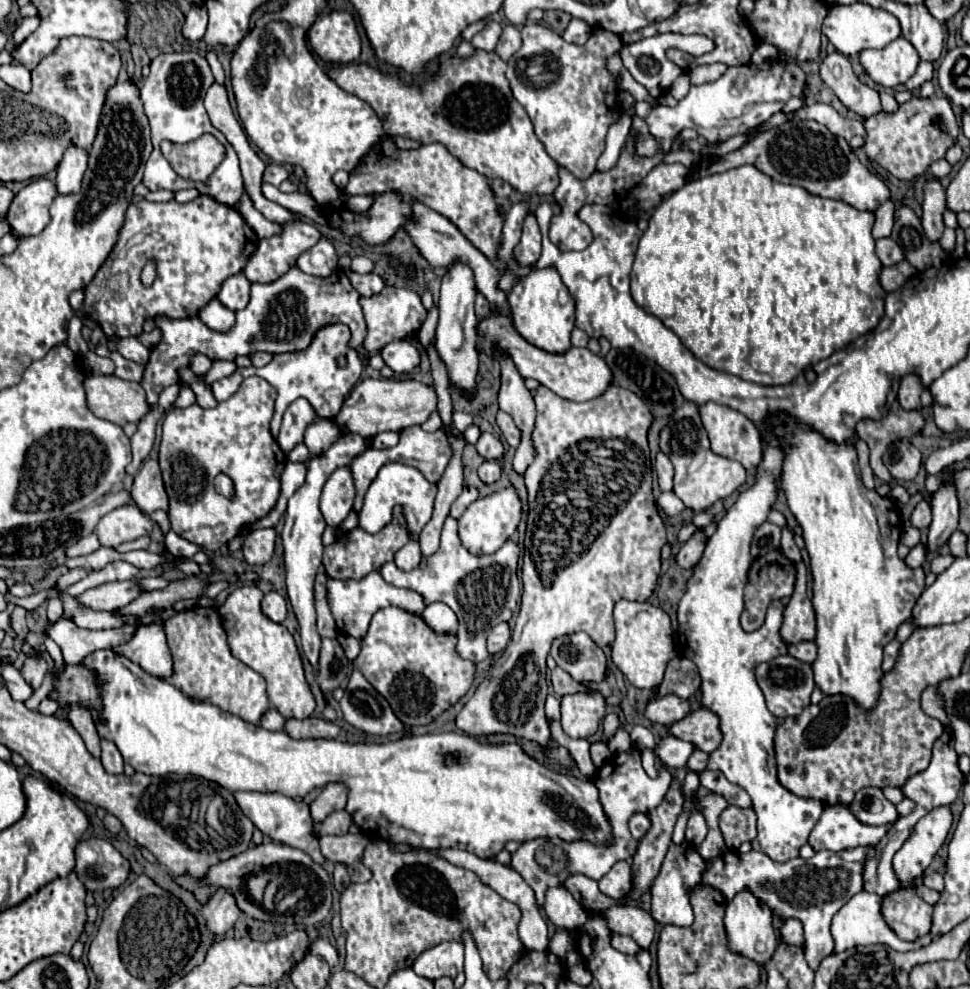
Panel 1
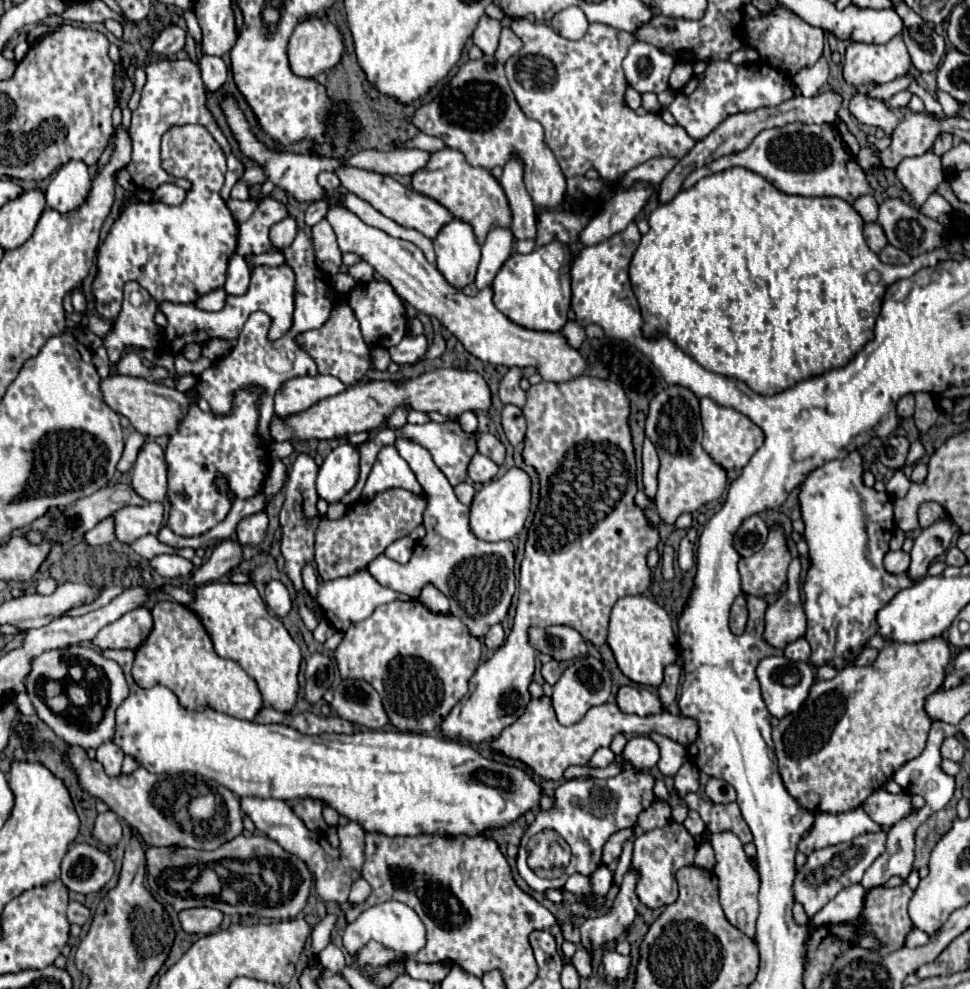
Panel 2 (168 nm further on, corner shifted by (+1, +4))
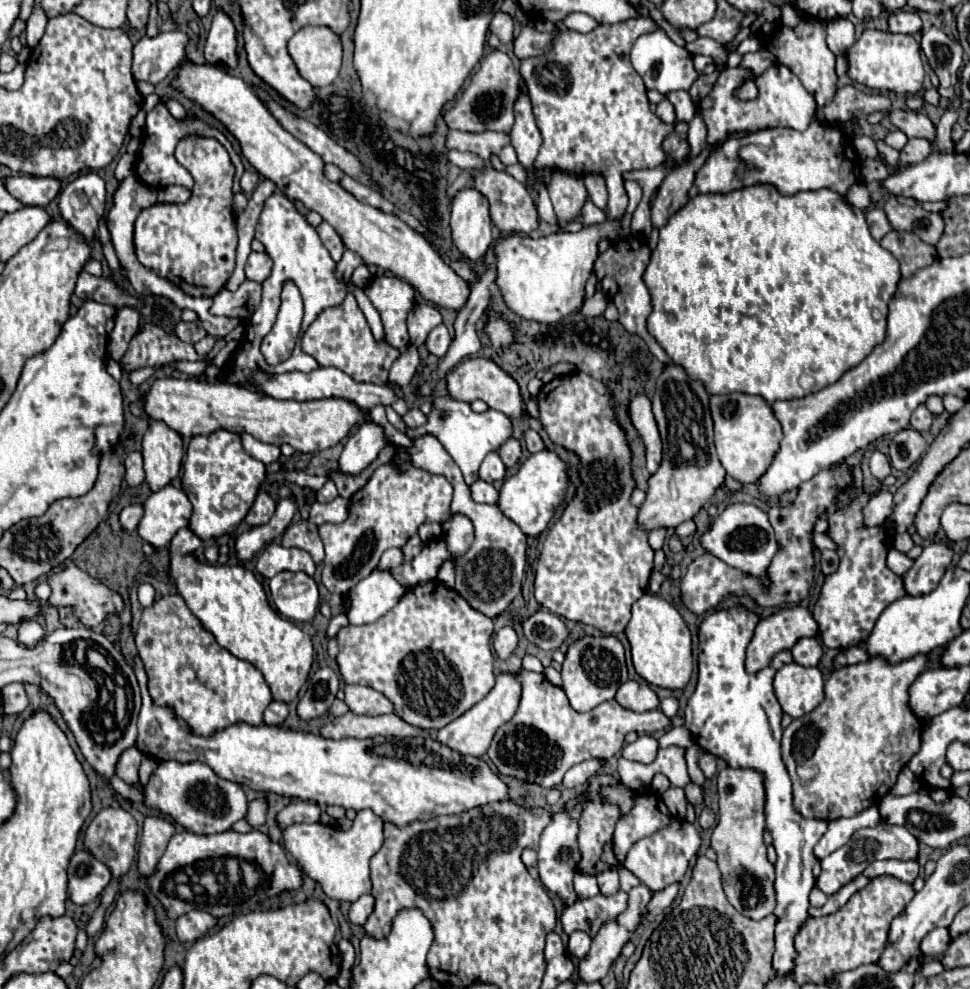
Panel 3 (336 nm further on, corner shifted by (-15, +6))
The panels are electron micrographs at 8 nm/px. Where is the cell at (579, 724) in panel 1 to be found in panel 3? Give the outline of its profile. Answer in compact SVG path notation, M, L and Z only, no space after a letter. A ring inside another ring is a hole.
M584 635L568 645L560 673L562 673L562 689L568 695L570 705L576 711L590 711L596 705L614 699L618 687L628 681L624 647L614 635L606 635L606 637Z

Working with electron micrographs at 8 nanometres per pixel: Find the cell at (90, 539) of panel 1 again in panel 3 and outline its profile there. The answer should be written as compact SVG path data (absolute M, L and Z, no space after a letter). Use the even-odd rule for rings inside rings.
M134 503L134 505L128 505L122 509L120 513L120 523L126 531L134 531L140 523L140 517L144 515L144 507L140 503Z

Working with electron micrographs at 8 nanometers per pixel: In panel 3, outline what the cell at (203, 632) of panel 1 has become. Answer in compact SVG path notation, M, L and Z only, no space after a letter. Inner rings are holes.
M180 595L162 597L162 599L156 601L152 607L144 609L142 619L140 619L140 625L138 625L138 631L136 631L136 647L138 647L140 659L142 659L144 669L146 669L146 675L148 675L148 691L150 691L152 701L154 701L156 705L168 705L168 707L192 729L192 733L200 733L200 735L208 737L208 735L218 733L220 729L226 729L228 725L234 725L234 723L240 723L240 721L244 721L244 723L248 723L248 725L260 725L260 723L262 723L262 713L264 713L264 709L266 709L266 707L270 705L270 701L272 701L270 689L268 689L268 685L266 685L262 673L260 673L252 663L248 663L248 661L244 661L244 659L238 659L238 657L234 657L230 651L226 651L224 647L220 647L220 645L216 643L214 635L208 633L208 631L200 625L200 621L190 613L190 609L186 607L186 603L184 603L184 599L182 599Z

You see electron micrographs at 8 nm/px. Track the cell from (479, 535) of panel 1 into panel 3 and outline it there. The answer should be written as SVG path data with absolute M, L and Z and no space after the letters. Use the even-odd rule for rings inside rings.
M540 451L530 455L522 467L518 469L516 475L508 477L500 489L500 501L498 507L500 511L512 519L526 535L540 535L550 519L554 517L556 507L564 501L566 489L570 485L568 479L568 465L554 453L554 451Z

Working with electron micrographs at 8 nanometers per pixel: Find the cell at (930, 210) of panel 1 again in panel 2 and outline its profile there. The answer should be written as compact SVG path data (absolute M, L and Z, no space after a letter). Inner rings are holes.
M932 151L920 157L904 159L896 167L896 175L902 181L904 189L910 193L916 209L920 209L926 199L936 193L936 187L940 187L940 183L946 179L944 169L940 165L940 157Z

